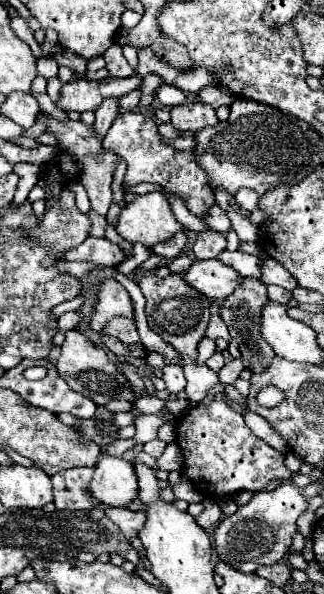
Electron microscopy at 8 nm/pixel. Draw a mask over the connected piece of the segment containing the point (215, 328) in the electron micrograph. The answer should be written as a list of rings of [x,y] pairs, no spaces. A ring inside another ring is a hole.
[[[218,300],[210,301],[211,317],[206,330],[206,336],[211,339],[223,338],[228,344],[231,343],[232,338],[229,334],[227,326],[219,315],[219,306],[222,302]]]

